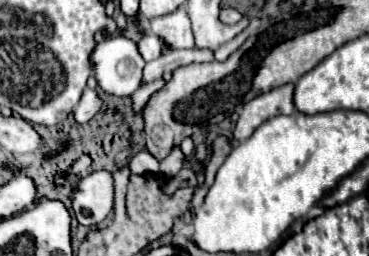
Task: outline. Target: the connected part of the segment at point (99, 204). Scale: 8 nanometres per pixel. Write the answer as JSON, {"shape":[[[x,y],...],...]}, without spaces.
{"shape":[[[92,172],[72,190],[72,210],[84,226],[100,224],[114,206],[114,180],[110,172]]]}

